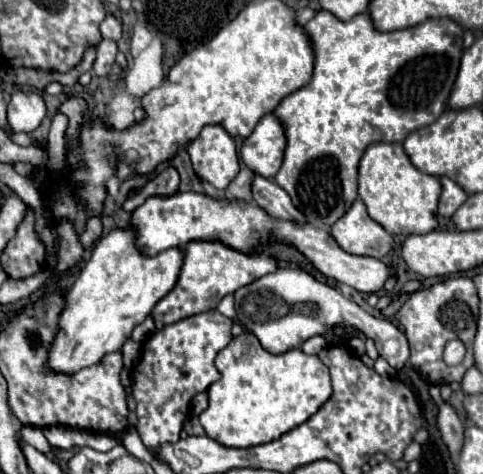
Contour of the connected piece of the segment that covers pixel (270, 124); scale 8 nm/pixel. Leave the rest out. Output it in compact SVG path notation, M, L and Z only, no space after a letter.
M267 114L259 120L253 134L243 140L241 144L241 160L251 168L255 174L263 178L273 178L275 172L281 168L283 152L285 152L285 130L275 120L275 116Z

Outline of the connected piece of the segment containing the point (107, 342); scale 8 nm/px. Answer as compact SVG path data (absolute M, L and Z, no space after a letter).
M115 228L95 244L91 258L65 296L65 308L59 314L59 330L47 354L49 370L73 376L81 368L99 364L105 354L119 352L133 328L141 324L153 306L175 286L183 264L183 250L171 248L147 258L133 242L133 230Z

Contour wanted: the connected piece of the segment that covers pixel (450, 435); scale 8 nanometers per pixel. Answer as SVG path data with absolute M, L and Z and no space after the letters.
M439 402L439 416L437 416L437 426L443 436L443 442L449 446L453 456L461 450L463 444L463 424L455 410L447 402Z

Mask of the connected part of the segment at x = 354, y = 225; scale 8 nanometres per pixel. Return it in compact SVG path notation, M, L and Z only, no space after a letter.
M355 200L353 206L333 224L331 236L345 252L355 256L383 258L393 250L393 238L383 226L369 218L361 200Z

